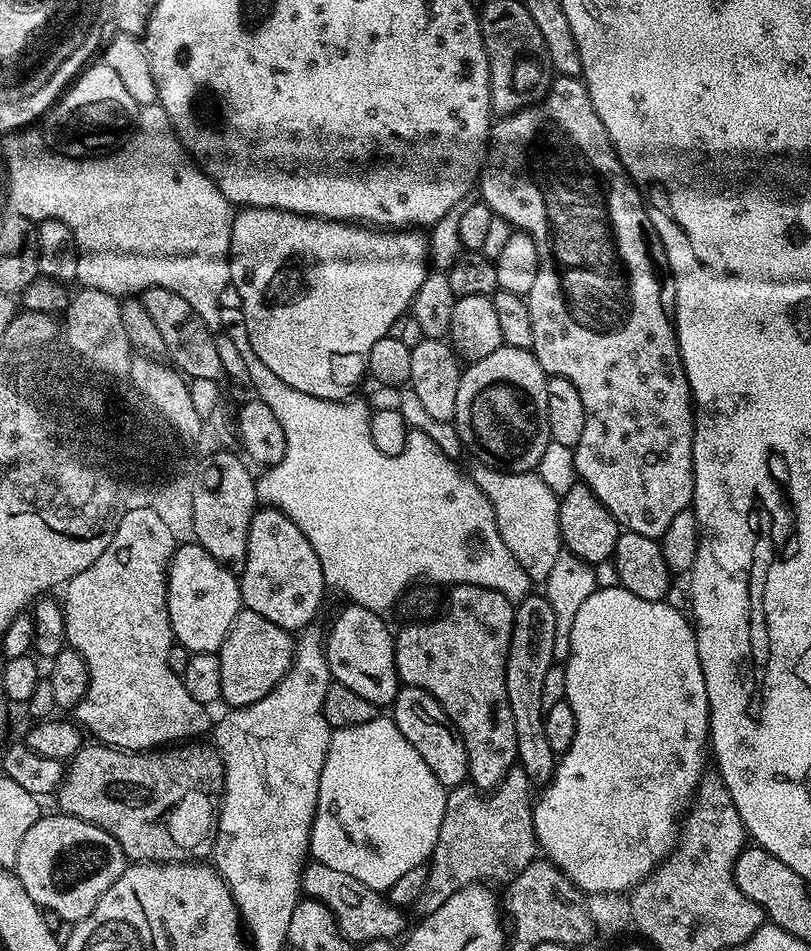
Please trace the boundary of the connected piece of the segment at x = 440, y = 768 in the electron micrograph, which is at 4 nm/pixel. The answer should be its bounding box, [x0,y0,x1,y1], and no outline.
[390,686,468,790]

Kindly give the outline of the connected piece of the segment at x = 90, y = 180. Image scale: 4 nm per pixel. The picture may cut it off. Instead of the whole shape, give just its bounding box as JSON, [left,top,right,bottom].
[4,104,234,329]

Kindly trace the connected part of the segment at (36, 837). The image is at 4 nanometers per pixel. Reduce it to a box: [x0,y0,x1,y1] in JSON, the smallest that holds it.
[15,814,126,922]

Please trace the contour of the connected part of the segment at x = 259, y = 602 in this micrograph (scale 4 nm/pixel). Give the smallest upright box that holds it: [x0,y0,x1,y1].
[239,506,326,633]

